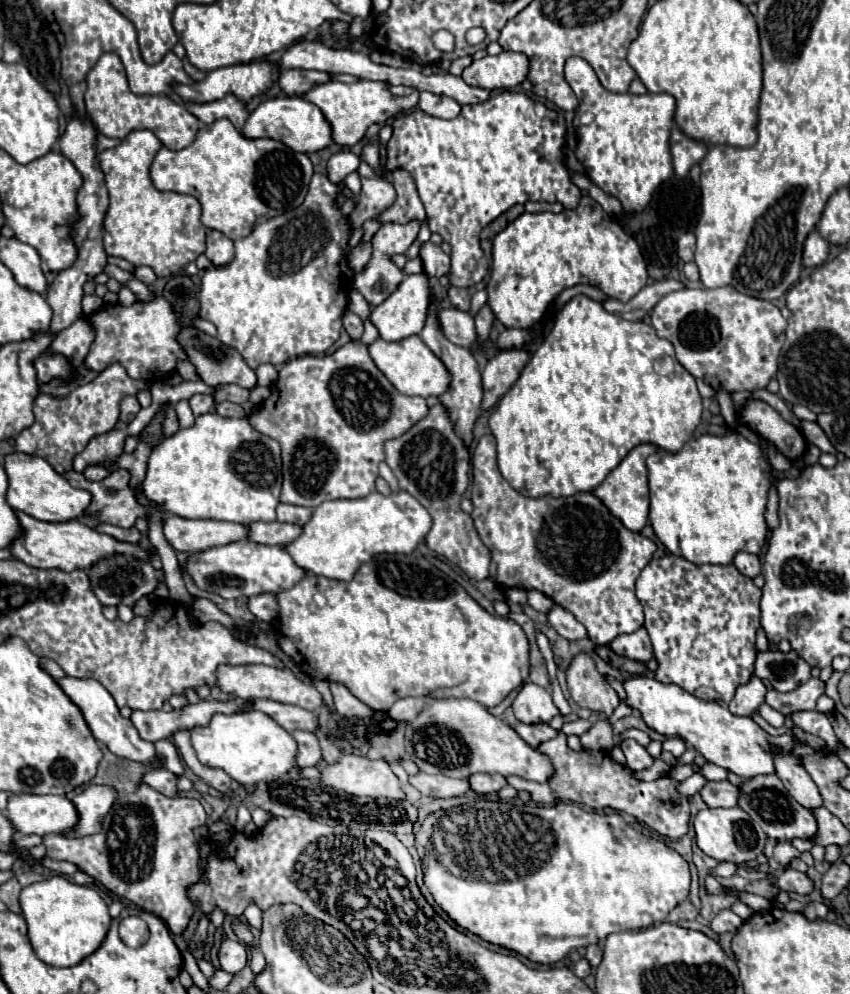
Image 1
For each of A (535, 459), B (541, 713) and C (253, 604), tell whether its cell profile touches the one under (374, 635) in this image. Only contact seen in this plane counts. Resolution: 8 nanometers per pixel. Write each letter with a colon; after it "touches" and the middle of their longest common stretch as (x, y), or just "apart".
A: apart
B: touches (519, 687)
C: touches (276, 605)

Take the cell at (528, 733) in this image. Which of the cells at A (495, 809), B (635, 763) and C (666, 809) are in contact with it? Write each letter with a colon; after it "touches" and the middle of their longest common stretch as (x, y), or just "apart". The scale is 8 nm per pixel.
A: apart
B: apart
C: touches (546, 740)

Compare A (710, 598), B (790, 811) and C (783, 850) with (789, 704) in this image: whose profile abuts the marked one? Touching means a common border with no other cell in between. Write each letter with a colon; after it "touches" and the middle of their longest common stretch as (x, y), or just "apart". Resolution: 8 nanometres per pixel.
A: apart
B: apart
C: apart

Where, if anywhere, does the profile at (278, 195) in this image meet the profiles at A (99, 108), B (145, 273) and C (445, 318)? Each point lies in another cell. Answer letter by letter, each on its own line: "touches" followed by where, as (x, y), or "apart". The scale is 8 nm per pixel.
A: touches (183, 147)
B: apart
C: apart

